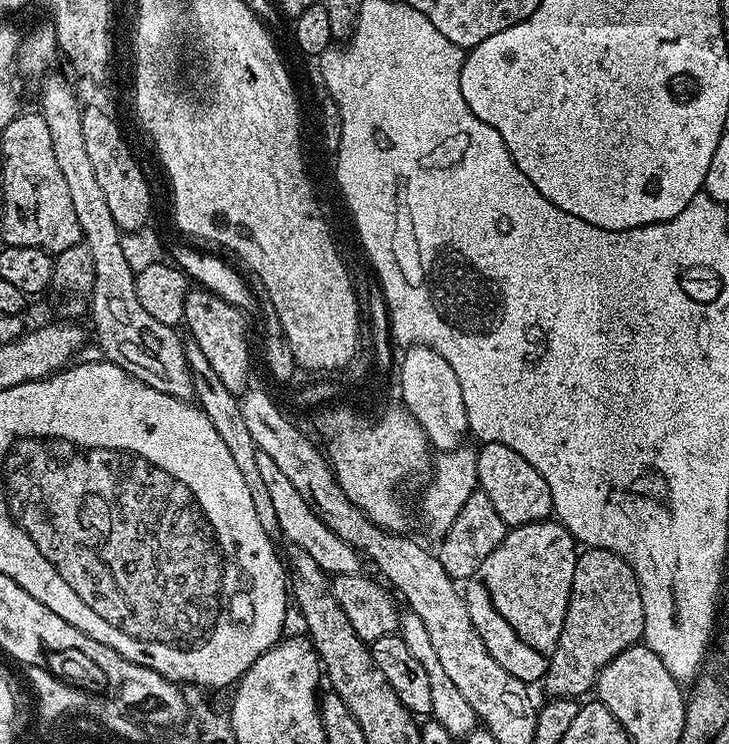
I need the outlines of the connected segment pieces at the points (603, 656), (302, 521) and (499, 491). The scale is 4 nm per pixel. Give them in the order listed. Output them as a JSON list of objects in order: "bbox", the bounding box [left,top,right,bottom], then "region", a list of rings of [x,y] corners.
[{"bbox":[542,548,644,698],"region":[[[584,548],[577,555],[576,565],[574,566],[574,578],[572,579],[572,589],[570,590],[570,602],[566,610],[566,618],[562,626],[562,634],[558,634],[558,646],[554,650],[554,654],[550,658],[550,666],[548,673],[544,675],[542,687],[548,691],[547,695],[552,698],[580,698],[583,692],[591,693],[596,686],[596,679],[600,671],[606,666],[606,662],[610,662],[622,650],[626,650],[632,644],[641,643],[644,634],[644,611],[642,610],[642,590],[638,586],[638,578],[634,574],[634,570],[622,558],[618,558],[618,554],[614,554],[610,550],[602,550],[601,548]]]},{"bbox":[256,451,362,574],"region":[[[257,451],[256,457],[258,458],[259,473],[262,474],[263,481],[266,482],[267,493],[270,494],[271,503],[278,516],[281,537],[288,544],[294,544],[302,550],[306,550],[306,554],[310,554],[310,558],[314,558],[314,562],[318,562],[318,566],[322,566],[324,572],[329,574],[360,572],[362,568],[360,566],[361,553],[346,542],[342,542],[342,538],[338,538],[338,534],[330,531],[317,518],[315,510],[306,503],[302,494],[298,494],[298,490],[294,490],[290,478],[286,478],[286,474],[282,474],[282,469],[270,458],[270,454]]]},{"bbox":[476,442,553,528],"region":[[[498,442],[481,443],[476,453],[478,478],[476,479],[479,491],[490,498],[494,510],[498,510],[502,522],[513,528],[549,519],[553,515],[550,486],[546,486],[546,478],[522,458],[522,454],[514,454],[510,446],[502,446]]]}]

